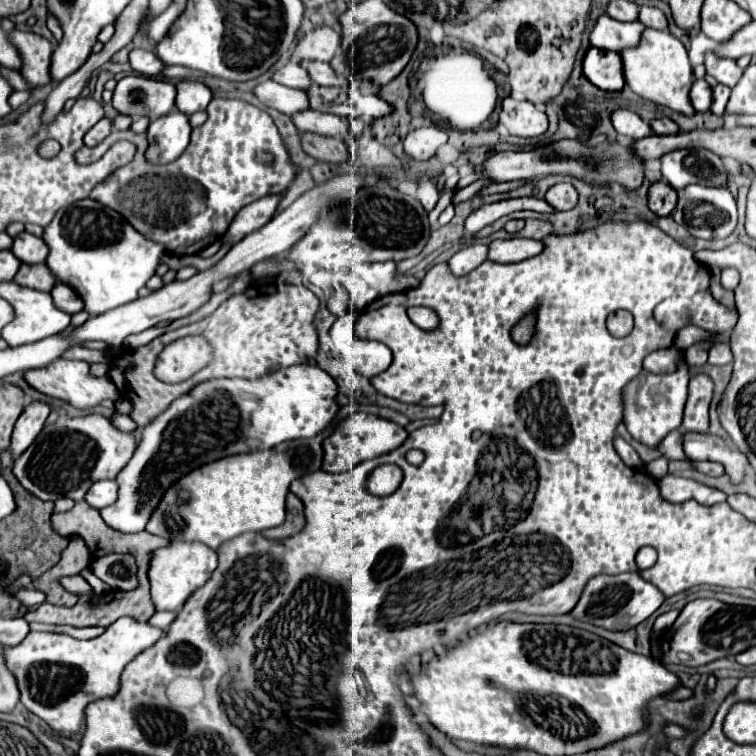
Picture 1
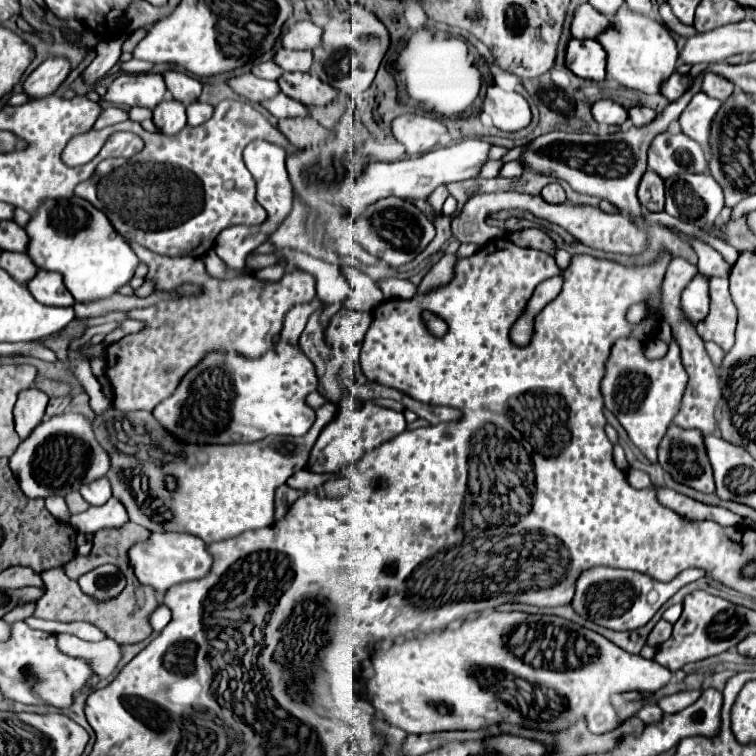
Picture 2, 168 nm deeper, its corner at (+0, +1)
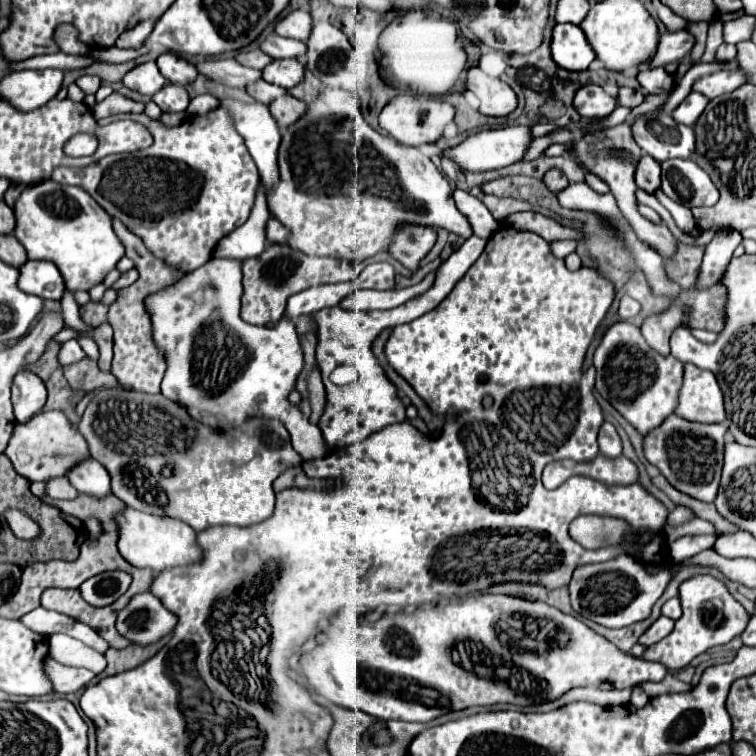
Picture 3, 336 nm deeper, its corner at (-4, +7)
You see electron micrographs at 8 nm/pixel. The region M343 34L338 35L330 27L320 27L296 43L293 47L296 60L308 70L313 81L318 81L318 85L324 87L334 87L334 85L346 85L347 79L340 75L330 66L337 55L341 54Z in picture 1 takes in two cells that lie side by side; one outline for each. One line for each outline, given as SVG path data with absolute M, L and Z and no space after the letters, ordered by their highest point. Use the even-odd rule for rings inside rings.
M320 27L306 33L306 37L294 45L294 55L299 62L312 60L329 64L341 54L342 39L343 34L338 35L334 29Z
M318 61L301 62L303 67L308 70L313 81L318 81L318 85L324 87L334 87L334 85L346 85L347 79L340 75L328 63Z

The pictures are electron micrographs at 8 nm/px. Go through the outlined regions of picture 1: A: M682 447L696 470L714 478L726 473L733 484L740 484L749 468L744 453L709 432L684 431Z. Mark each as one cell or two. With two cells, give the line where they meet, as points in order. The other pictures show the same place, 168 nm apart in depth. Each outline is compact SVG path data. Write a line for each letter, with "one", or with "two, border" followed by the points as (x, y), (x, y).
A: two, border (692, 461), (717, 461), (725, 472)

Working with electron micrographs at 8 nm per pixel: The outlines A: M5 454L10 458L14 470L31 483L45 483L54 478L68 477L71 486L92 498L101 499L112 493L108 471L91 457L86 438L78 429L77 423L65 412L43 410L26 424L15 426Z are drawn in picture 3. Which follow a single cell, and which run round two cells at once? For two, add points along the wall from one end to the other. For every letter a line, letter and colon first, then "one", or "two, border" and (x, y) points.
A: two, border (90, 457), (76, 465), (67, 474), (68, 476)

